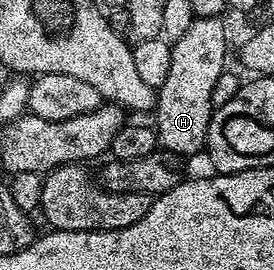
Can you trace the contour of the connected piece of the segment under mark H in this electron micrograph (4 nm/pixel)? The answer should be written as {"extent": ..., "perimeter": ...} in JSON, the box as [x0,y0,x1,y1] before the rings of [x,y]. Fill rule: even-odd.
{"extent":[154,17,228,159],"perimeter":[[[197,17],[194,23],[190,23],[190,28],[186,30],[186,35],[182,35],[182,39],[171,42],[170,72],[166,75],[166,83],[162,83],[156,94],[154,128],[159,144],[182,159],[194,156],[199,149],[201,152],[208,143],[208,128],[214,108],[214,83],[218,83],[218,75],[226,72],[224,60],[228,57],[228,33],[224,30],[224,23],[219,17]]]}

